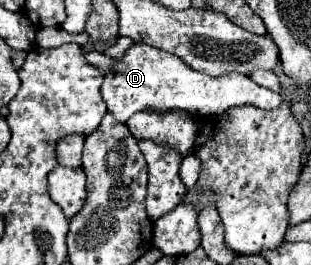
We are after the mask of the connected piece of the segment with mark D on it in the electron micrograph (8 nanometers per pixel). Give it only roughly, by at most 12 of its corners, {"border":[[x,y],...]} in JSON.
{"border":[[133,44],[123,60],[85,52],[103,70],[117,122],[145,108],[223,114],[277,110],[243,74],[209,78],[181,58]]}

